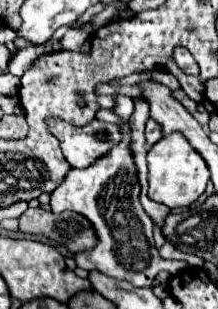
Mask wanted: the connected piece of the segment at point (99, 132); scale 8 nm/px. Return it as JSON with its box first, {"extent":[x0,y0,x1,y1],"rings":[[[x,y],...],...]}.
{"extent":[49,118,121,168],"rings":[[[49,118],[49,132],[61,142],[61,150],[73,168],[87,168],[121,142],[117,124],[93,120],[89,126],[75,128],[65,120]]]}

